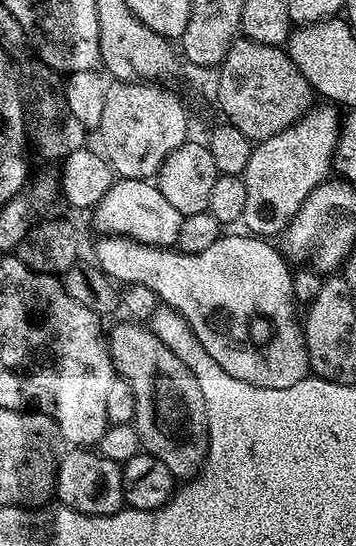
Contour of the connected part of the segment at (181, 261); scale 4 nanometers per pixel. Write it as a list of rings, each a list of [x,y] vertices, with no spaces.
[[[108,234],[100,237],[101,241],[97,244],[96,263],[106,274],[112,278],[114,282],[120,282],[122,285],[142,284],[147,286],[147,290],[155,290],[158,301],[166,308],[173,308],[179,315],[187,321],[191,326],[193,333],[199,338],[199,342],[203,342],[203,346],[207,350],[207,354],[211,354],[211,358],[215,358],[215,362],[219,362],[219,366],[223,366],[223,370],[227,370],[227,374],[231,374],[235,378],[239,378],[243,382],[251,382],[255,386],[263,386],[264,388],[286,388],[287,386],[295,386],[295,382],[305,379],[310,375],[309,367],[309,351],[305,345],[305,334],[303,331],[302,321],[299,319],[299,312],[293,309],[295,305],[295,297],[293,295],[293,277],[294,273],[289,272],[291,269],[290,261],[286,260],[280,247],[273,248],[268,239],[255,236],[252,234],[244,234],[245,236],[229,236],[222,235],[220,240],[215,242],[215,246],[203,250],[203,254],[187,254],[186,252],[178,252],[169,246],[154,246],[152,244],[140,244],[138,240],[132,240],[126,236],[111,236]]]

